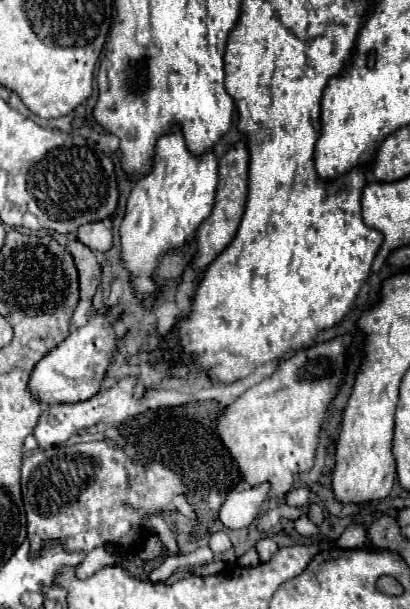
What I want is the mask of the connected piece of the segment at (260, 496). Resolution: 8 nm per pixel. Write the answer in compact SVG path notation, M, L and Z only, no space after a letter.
M269 485L233 489L219 509L219 519L227 529L249 527L259 515L259 507L269 499Z

